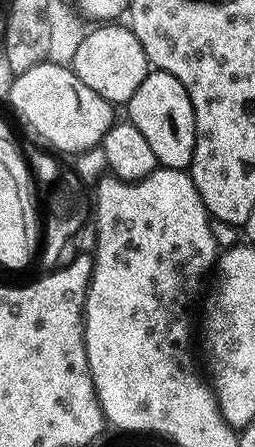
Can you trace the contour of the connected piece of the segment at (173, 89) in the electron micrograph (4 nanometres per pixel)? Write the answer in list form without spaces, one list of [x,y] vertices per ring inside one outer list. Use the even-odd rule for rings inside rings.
[[[151,70],[140,82],[128,105],[128,120],[134,124],[152,148],[157,163],[164,168],[189,169],[196,142],[194,111],[184,86],[167,72]]]

